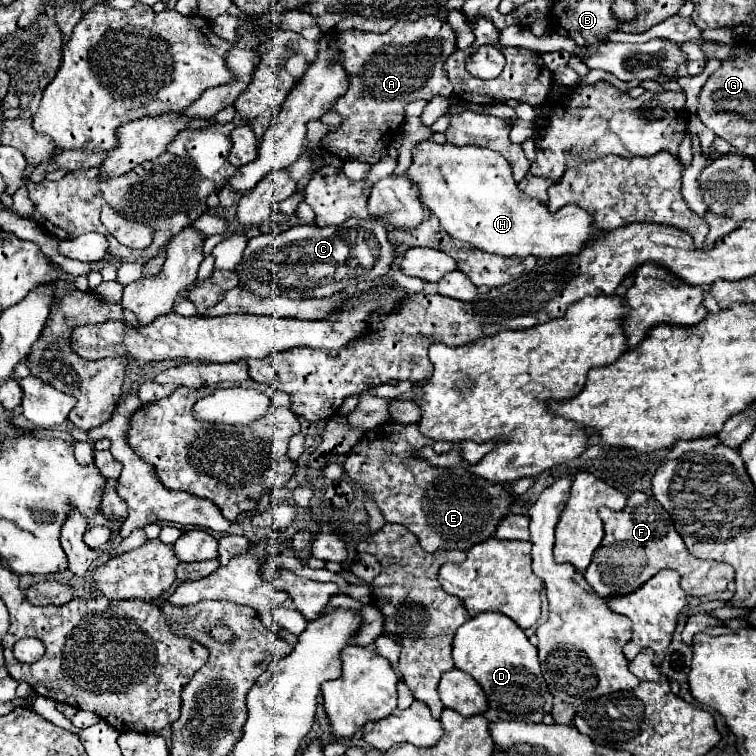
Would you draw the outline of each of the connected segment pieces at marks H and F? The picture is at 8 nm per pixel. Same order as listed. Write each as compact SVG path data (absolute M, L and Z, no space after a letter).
M425 140L413 150L413 164L407 170L407 176L421 190L423 204L439 218L439 224L457 240L469 242L471 246L499 254L499 256L535 256L535 258L559 258L559 256L577 256L591 240L601 238L605 232L595 226L595 218L579 208L577 204L567 204L557 212L549 212L545 204L535 198L529 198L521 192L513 180L509 162L495 150L479 146L451 146L435 144Z
M635 492L629 496L627 506L621 512L599 508L599 516L603 520L605 536L601 540L601 546L595 550L589 568L583 572L583 578L601 598L635 592L635 588L641 588L641 584L665 568L675 570L681 576L681 586L687 596L723 592L733 580L735 570L731 566L713 560L699 560L687 552L681 536L671 524L671 516L667 516L667 510L663 510L653 496Z

